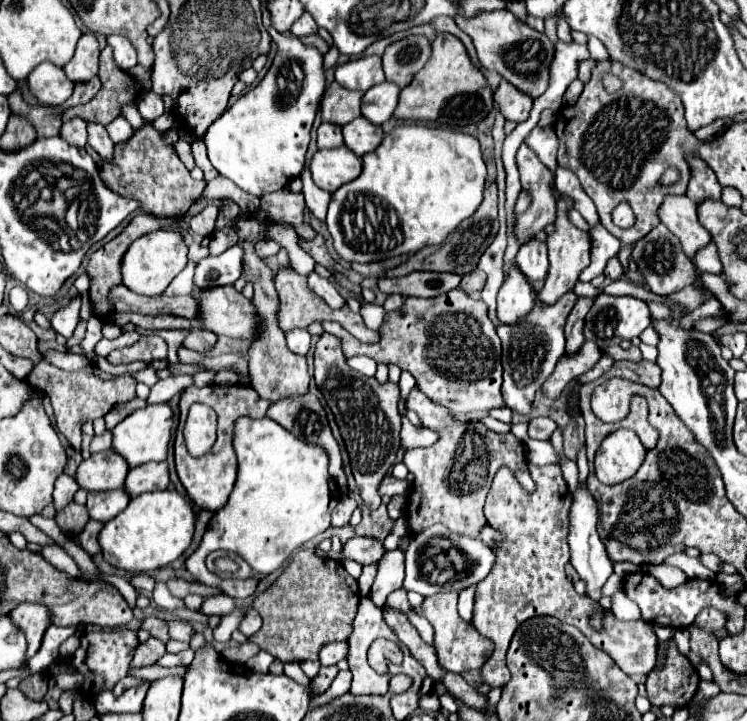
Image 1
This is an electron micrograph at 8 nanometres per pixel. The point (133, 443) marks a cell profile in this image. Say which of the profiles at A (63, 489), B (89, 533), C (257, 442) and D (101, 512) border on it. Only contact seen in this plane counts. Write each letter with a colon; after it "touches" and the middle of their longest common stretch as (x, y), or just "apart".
A: apart
B: apart
C: apart
D: apart

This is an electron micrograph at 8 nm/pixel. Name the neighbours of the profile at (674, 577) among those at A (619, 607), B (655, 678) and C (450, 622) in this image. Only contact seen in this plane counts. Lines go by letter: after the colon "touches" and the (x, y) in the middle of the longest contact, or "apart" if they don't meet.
A: apart
B: apart
C: apart

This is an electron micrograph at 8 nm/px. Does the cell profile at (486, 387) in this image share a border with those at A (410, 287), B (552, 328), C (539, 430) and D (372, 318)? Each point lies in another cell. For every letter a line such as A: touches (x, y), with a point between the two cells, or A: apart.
A: touches (431, 297)
B: touches (501, 366)
C: apart
D: touches (383, 320)

